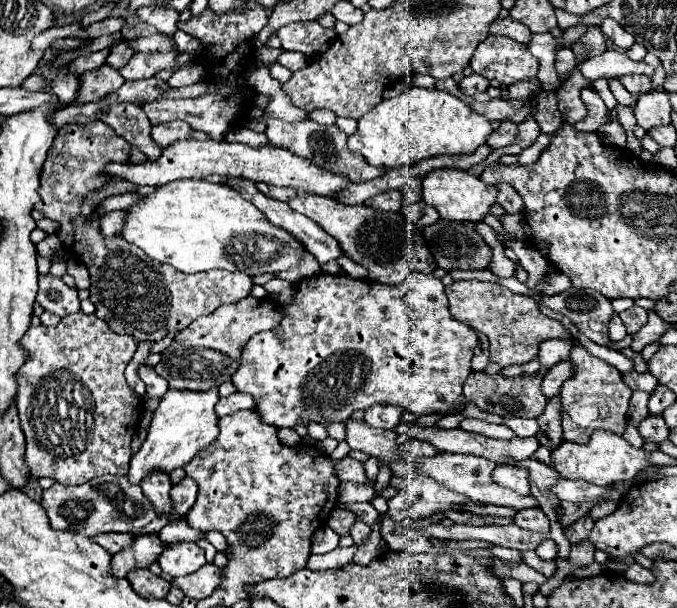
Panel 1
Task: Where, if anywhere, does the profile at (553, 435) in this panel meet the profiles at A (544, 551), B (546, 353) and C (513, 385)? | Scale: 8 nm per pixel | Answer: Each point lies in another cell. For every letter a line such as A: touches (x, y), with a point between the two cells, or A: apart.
A: apart
B: apart
C: touches (543, 410)

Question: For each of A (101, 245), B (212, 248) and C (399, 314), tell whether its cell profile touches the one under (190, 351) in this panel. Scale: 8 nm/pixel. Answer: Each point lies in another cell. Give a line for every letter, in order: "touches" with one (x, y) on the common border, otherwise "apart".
A: touches (213, 311)
B: apart
C: touches (252, 337)

